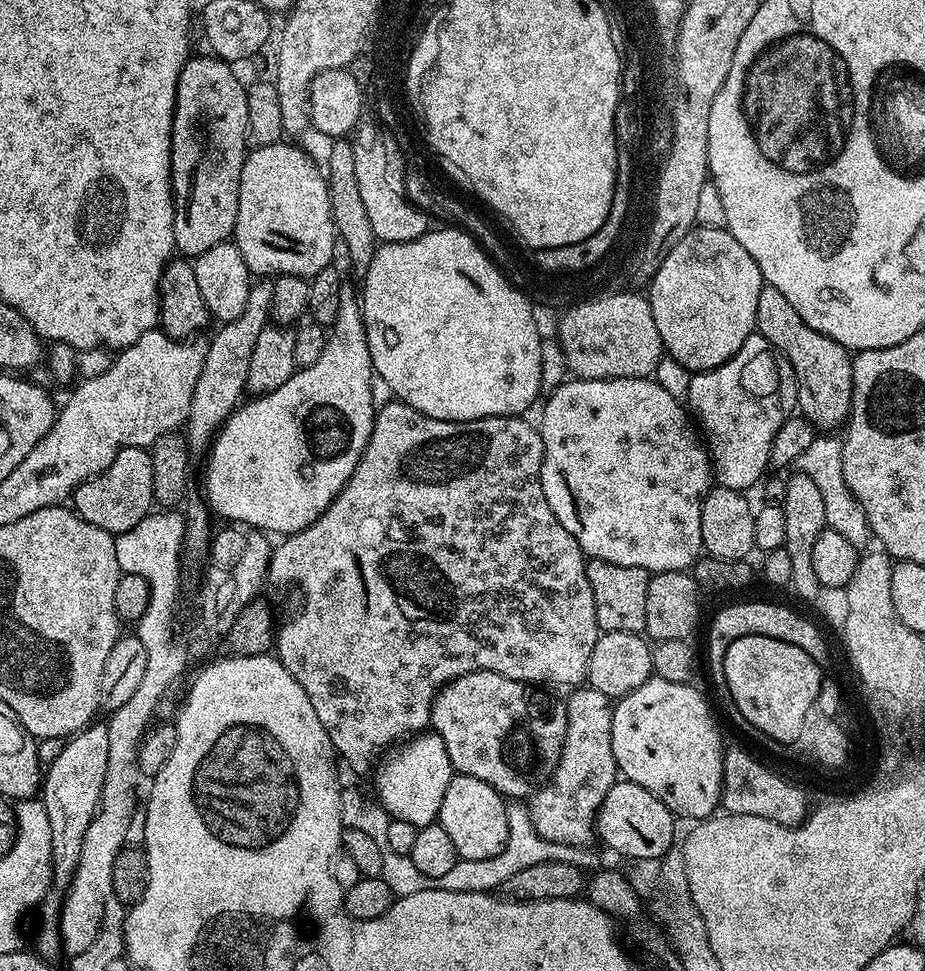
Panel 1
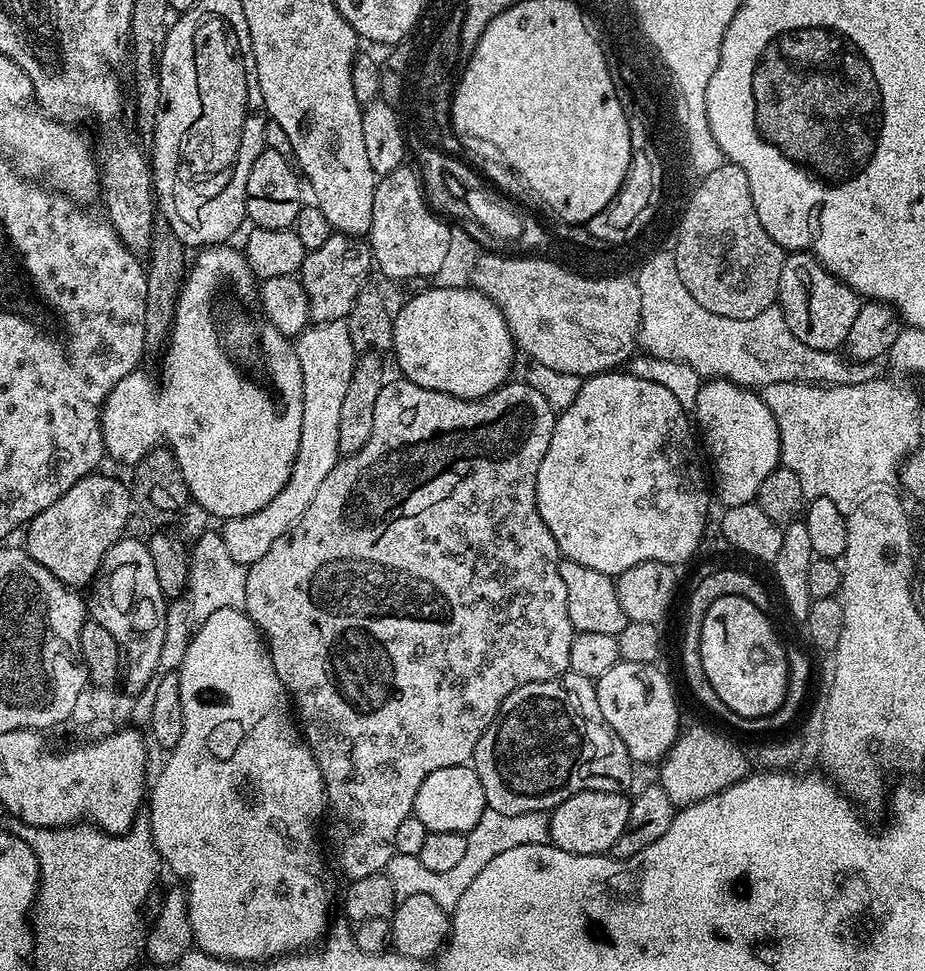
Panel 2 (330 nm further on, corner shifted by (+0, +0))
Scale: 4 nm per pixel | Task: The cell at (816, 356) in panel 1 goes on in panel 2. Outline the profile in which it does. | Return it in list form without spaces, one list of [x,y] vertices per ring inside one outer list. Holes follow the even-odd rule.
[[[811,252],[787,253],[785,265],[782,266],[778,307],[786,318],[786,326],[790,326],[790,334],[794,334],[798,342],[806,342],[806,346],[813,350],[834,352],[843,349],[847,345],[850,326],[853,325],[854,318],[858,317],[861,305],[861,297],[857,296],[856,291],[849,284],[841,282],[833,272],[824,269],[824,265]]]

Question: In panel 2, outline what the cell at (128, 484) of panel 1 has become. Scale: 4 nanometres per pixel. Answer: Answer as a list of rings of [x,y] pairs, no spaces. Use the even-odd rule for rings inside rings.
[[[89,474],[74,482],[58,502],[46,506],[26,525],[26,551],[30,558],[46,566],[54,578],[73,590],[87,589],[95,580],[104,555],[125,535],[128,511],[131,513],[134,508],[125,481],[123,484],[112,476],[100,475]]]

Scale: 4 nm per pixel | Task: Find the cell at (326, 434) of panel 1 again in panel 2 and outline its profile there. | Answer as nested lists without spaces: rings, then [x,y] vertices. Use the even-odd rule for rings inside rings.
[[[227,243],[214,244],[195,253],[196,261],[191,261],[187,269],[184,284],[180,287],[180,296],[176,300],[176,310],[172,317],[172,331],[168,333],[166,347],[162,353],[164,366],[160,374],[160,385],[156,386],[144,373],[137,370],[126,374],[122,382],[110,390],[103,408],[100,410],[100,429],[104,439],[104,451],[107,459],[121,460],[127,466],[135,466],[139,460],[157,444],[164,443],[176,454],[176,461],[182,470],[182,478],[186,478],[189,497],[208,511],[209,517],[223,522],[242,518],[246,514],[254,514],[270,502],[286,486],[292,473],[294,458],[298,454],[298,442],[302,438],[302,366],[298,366],[298,358],[290,343],[289,337],[279,332],[274,325],[268,323],[263,311],[258,308],[258,277],[252,273],[248,259],[239,247],[228,248]]]

